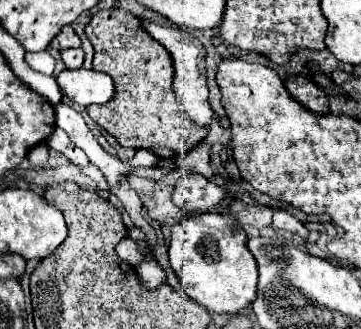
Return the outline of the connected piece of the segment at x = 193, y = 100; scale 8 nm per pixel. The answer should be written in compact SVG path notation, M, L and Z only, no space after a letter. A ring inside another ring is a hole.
M142 22L142 26L162 44L166 46L166 50L172 54L174 58L174 64L176 64L176 76L174 76L174 88L176 92L180 94L182 98L182 104L184 104L184 110L186 114L196 122L196 124L210 124L212 118L214 118L214 112L208 104L208 86L206 86L206 68L204 68L204 60L206 60L206 50L202 46L202 42L184 32L182 28L166 28L166 26L158 26L158 24L152 24L152 22Z

